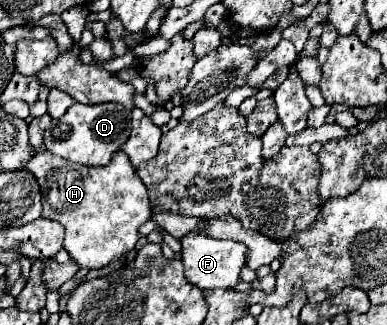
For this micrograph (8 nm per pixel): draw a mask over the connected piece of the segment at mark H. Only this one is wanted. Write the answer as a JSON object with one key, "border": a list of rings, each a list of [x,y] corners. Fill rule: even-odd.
{"border":[[[42,148],[22,164],[22,170],[32,172],[40,184],[42,218],[52,218],[62,226],[68,224],[64,248],[82,268],[104,268],[130,252],[138,242],[138,228],[152,216],[148,190],[122,150],[104,168],[84,168]]]}

